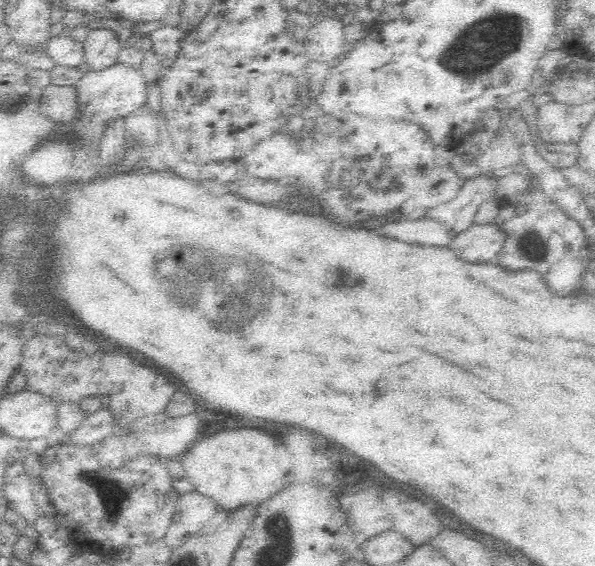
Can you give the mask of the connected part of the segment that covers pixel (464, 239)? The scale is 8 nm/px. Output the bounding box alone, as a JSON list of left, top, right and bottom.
[446,223,504,264]

